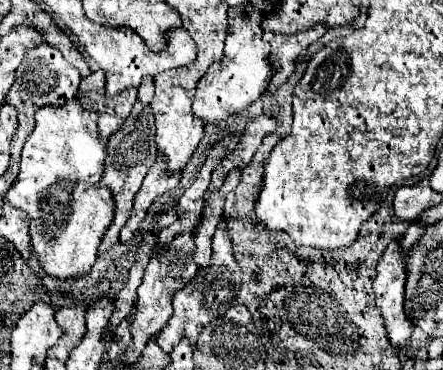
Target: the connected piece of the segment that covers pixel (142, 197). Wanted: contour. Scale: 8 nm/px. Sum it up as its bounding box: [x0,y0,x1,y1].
[121,158,181,242]

